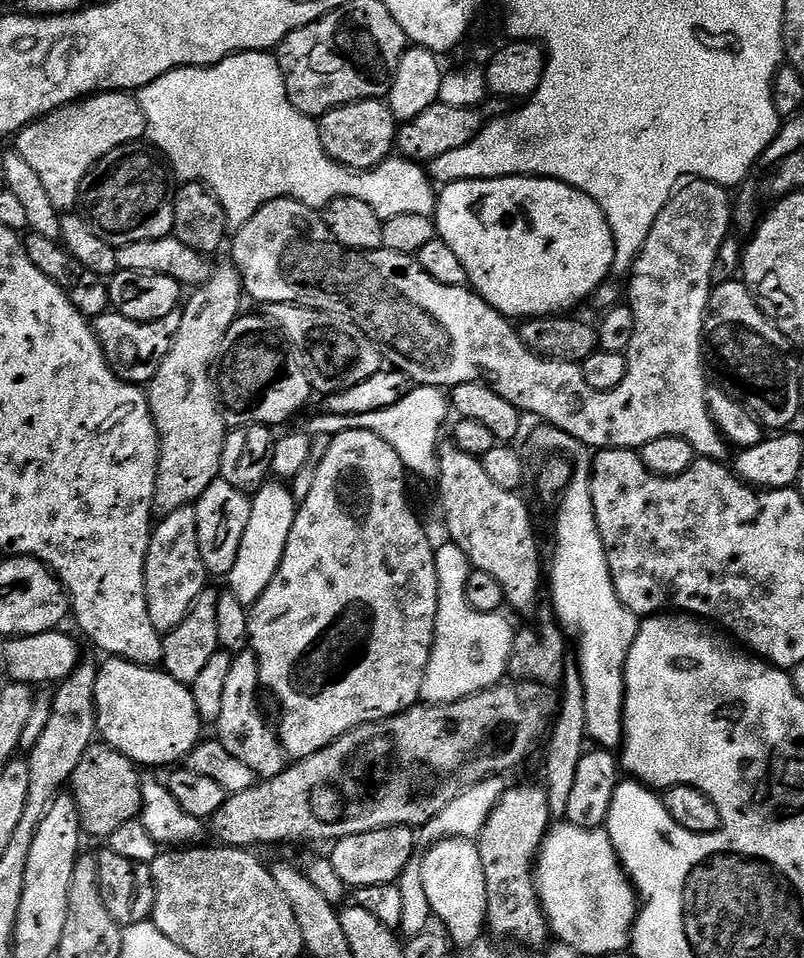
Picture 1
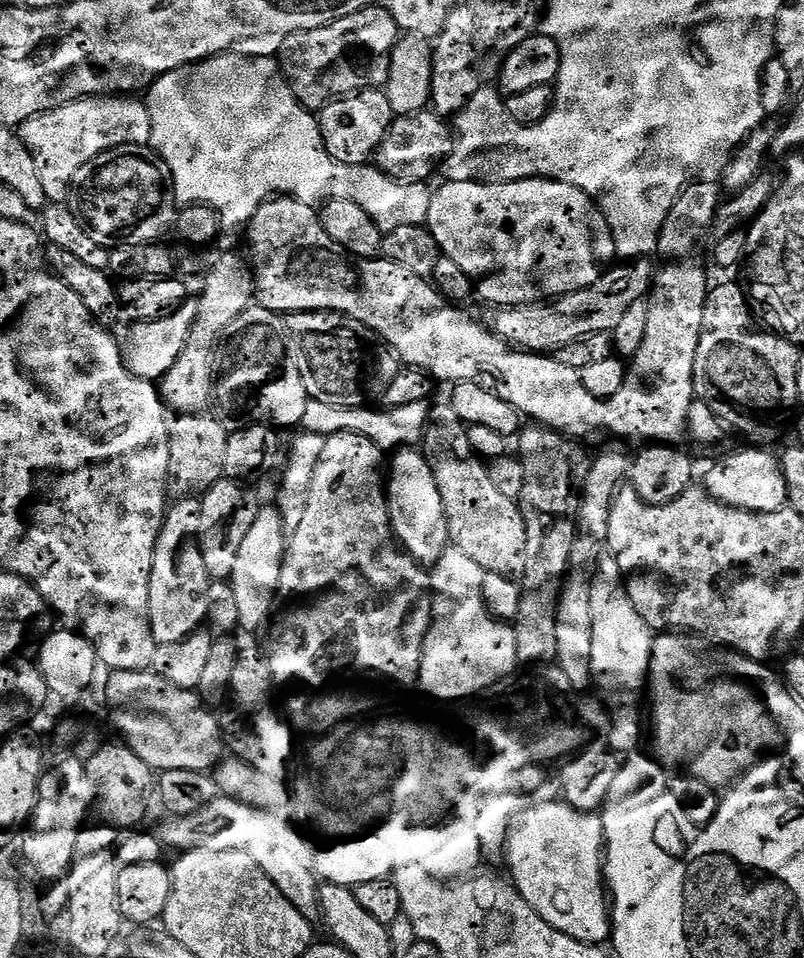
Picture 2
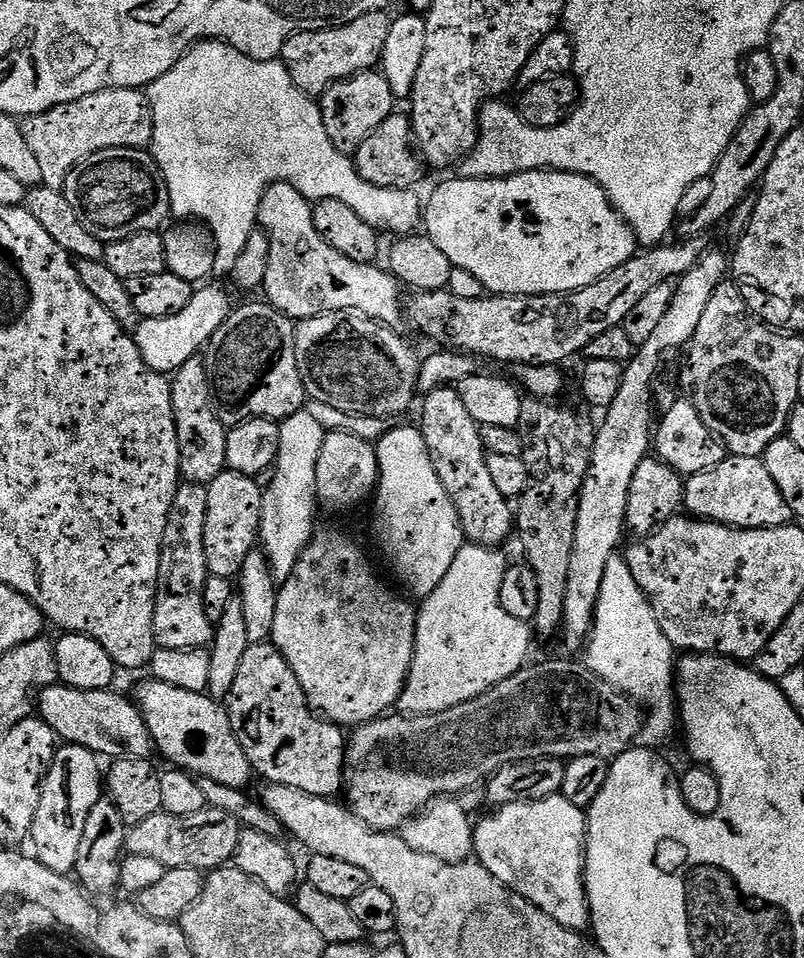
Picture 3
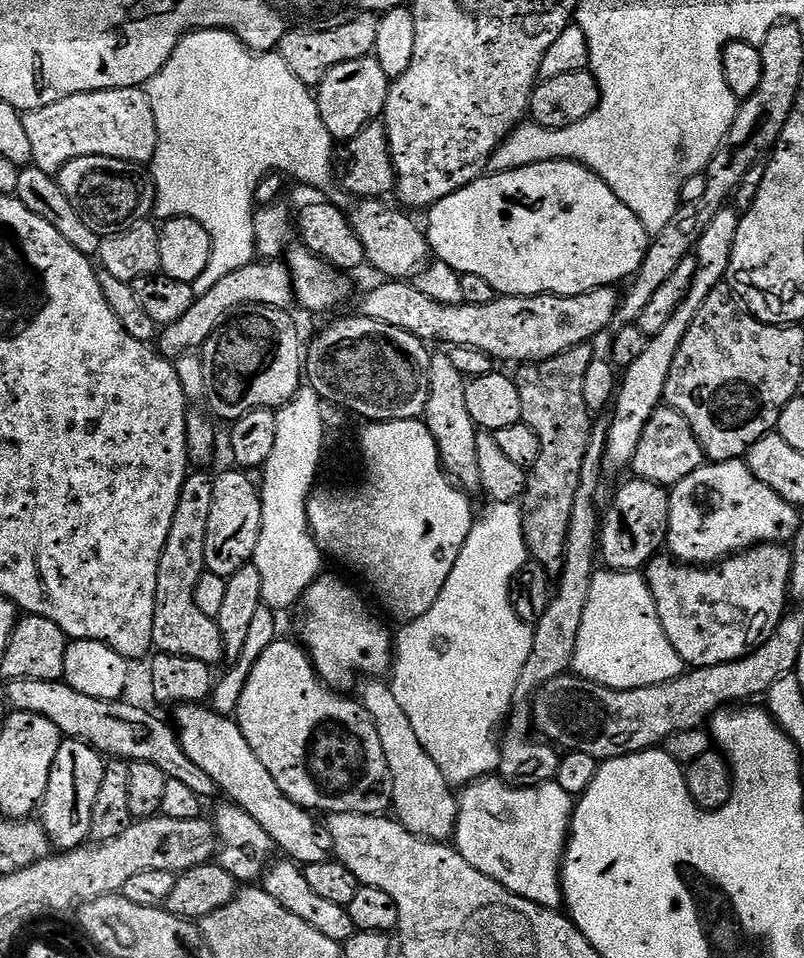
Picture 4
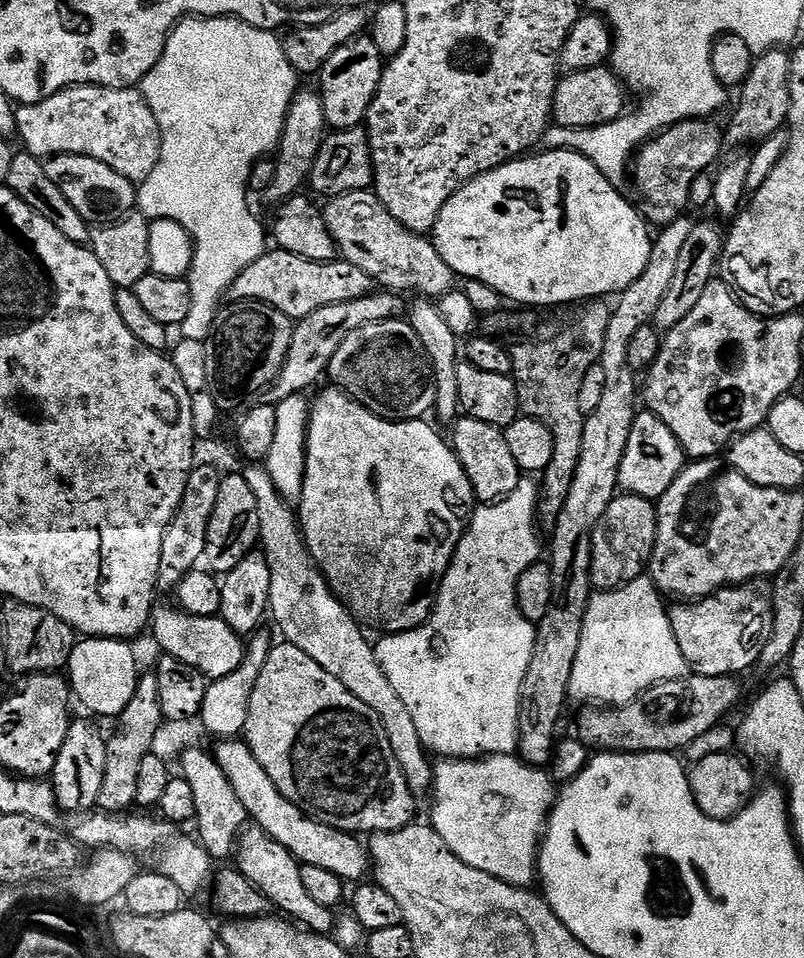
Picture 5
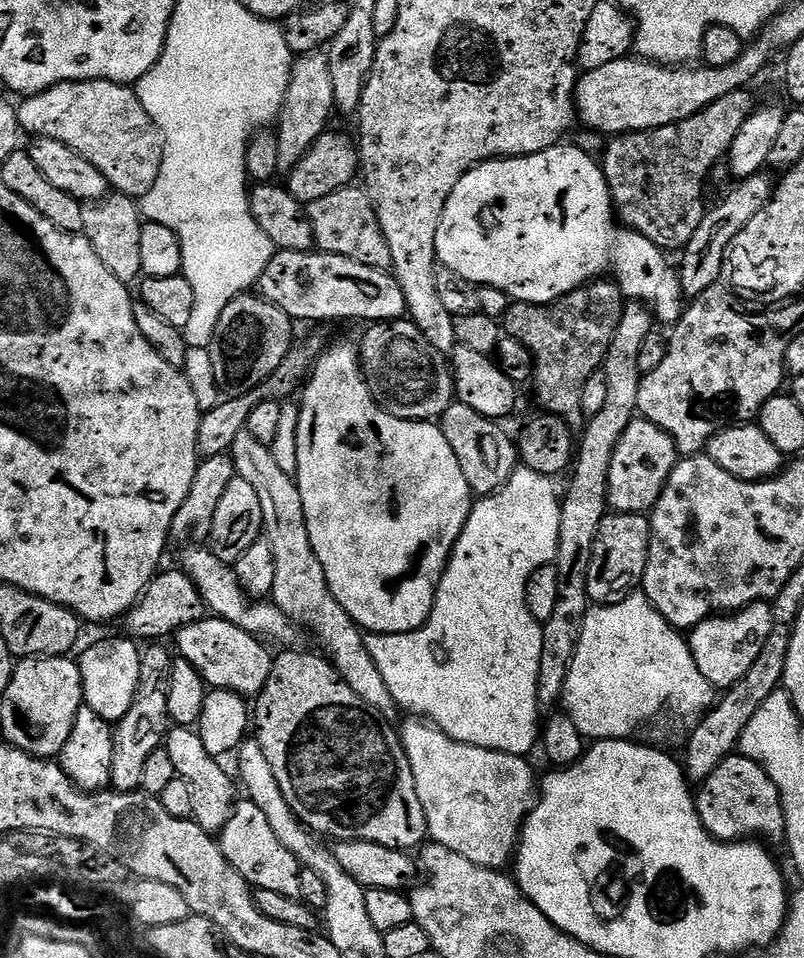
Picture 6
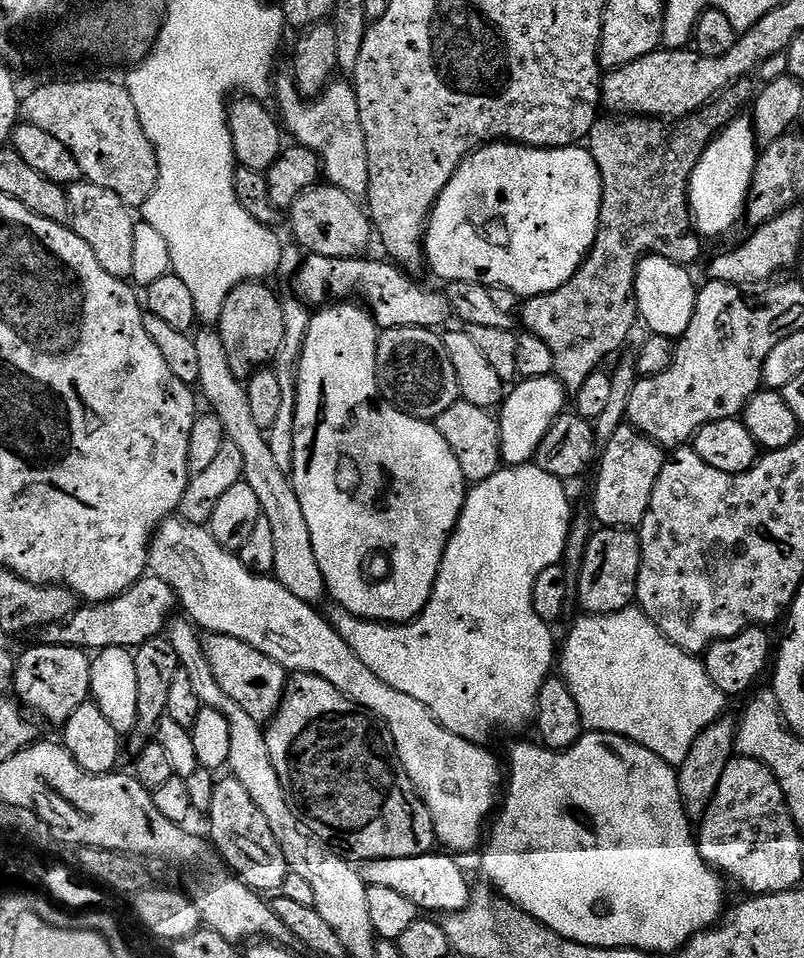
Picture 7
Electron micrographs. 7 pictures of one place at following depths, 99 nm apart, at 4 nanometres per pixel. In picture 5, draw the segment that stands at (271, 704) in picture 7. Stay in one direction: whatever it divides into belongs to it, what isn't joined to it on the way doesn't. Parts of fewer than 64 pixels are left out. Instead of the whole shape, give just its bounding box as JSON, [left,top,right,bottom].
[150,603,245,681]

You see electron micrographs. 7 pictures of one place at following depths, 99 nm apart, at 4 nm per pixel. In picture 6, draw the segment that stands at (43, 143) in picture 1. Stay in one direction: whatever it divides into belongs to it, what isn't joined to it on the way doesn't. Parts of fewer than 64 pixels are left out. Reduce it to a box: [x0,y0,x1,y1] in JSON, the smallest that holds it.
[16,80,164,198]

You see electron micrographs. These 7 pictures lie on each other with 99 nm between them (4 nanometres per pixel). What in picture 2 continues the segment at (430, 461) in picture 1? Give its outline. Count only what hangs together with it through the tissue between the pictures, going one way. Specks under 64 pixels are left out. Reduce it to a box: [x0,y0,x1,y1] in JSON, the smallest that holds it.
[299,400,430,450]

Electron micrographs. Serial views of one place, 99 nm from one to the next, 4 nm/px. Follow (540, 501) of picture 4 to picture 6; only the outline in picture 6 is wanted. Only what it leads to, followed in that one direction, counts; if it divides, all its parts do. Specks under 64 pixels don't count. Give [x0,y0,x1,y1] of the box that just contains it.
[502,278,626,430]

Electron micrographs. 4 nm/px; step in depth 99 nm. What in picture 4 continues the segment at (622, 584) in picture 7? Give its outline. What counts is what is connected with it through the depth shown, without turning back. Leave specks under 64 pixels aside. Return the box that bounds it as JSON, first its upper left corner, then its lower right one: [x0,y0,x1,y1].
[598,478,670,572]

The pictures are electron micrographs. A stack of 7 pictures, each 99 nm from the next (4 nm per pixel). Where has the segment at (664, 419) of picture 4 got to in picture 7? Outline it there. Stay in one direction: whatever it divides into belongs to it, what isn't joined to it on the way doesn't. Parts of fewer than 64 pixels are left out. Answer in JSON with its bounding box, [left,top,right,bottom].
[591,422,665,529]

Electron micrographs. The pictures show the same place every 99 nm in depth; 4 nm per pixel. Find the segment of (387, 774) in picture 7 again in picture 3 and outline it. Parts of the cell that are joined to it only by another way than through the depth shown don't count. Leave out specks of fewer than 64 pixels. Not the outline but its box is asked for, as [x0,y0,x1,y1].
[226,642,346,797]

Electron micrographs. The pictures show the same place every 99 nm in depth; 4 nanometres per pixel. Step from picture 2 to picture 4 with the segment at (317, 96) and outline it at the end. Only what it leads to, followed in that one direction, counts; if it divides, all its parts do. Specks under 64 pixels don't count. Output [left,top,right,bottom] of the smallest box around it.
[278,12,380,86]

